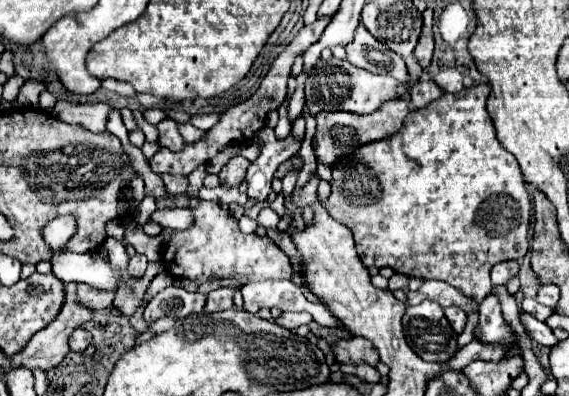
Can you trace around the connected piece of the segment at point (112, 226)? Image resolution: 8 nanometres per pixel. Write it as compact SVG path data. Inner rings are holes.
M113 219L113 221L115 221L115 223L111 223L111 221L107 223L107 235L113 237L113 239L117 239L117 241L121 241L121 243L127 247L127 243L123 241L123 231L125 231L125 229L123 229L121 221L119 221L119 219Z

